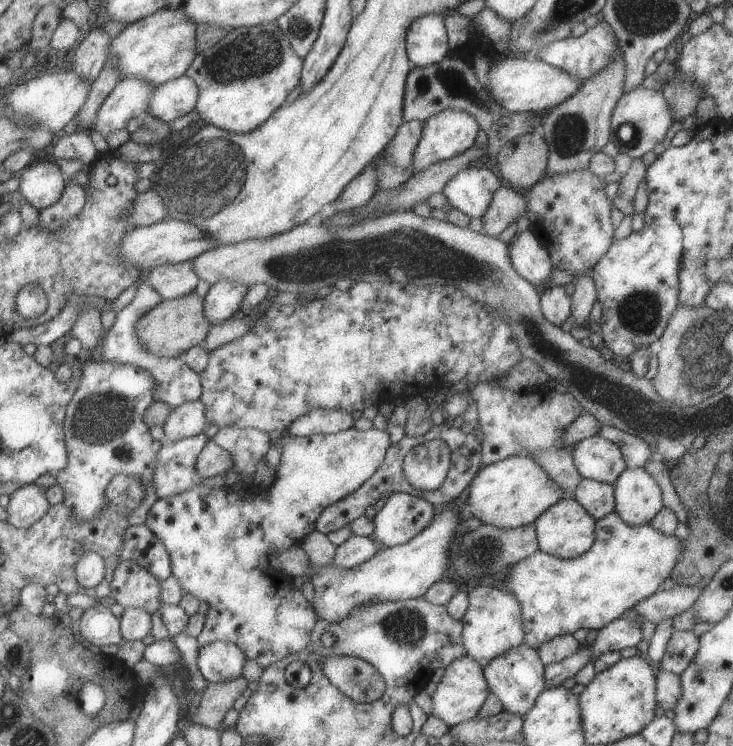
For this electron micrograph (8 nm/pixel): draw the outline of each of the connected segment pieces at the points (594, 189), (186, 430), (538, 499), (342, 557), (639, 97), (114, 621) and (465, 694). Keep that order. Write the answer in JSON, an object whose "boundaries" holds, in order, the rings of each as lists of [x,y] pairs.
{"boundaries":[[[[588,169],[547,174],[538,183],[522,191],[526,202],[528,229],[548,250],[552,268],[565,270],[575,278],[594,267],[613,240],[609,219],[612,200],[605,195],[606,183]]],[[[199,399],[187,401],[175,408],[164,427],[167,438],[172,443],[195,436],[208,426],[206,404]]],[[[517,455],[481,467],[467,488],[464,509],[481,523],[502,529],[532,523],[546,508],[565,498],[565,492],[553,482],[542,467],[529,457]]],[[[354,534],[338,546],[334,563],[339,568],[355,568],[371,560],[382,548],[377,538]]],[[[641,86],[633,87],[623,93],[612,108],[608,141],[614,144],[619,153],[627,154],[630,159],[645,159],[652,154],[653,146],[665,138],[665,132],[672,122],[668,104],[660,92]]],[[[94,604],[86,609],[80,620],[81,636],[97,647],[121,645],[125,641],[121,619],[103,604]]],[[[464,654],[444,668],[444,674],[439,683],[436,684],[434,693],[430,696],[432,700],[431,714],[448,724],[448,728],[455,726],[463,721],[475,718],[488,694],[483,669],[473,657]]]]}

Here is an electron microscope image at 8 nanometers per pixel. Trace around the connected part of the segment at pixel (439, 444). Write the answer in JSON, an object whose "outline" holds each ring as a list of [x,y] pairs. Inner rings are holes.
{"outline":[[[439,439],[419,442],[405,457],[404,471],[416,491],[434,491],[445,480],[450,467],[450,448]]]}

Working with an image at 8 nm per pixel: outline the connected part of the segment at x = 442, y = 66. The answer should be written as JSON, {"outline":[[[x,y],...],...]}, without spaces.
{"outline":[[[459,52],[446,56],[439,63],[430,67],[415,67],[410,72],[406,82],[406,102],[404,103],[404,119],[406,121],[419,121],[444,111],[445,109],[459,109],[468,112],[479,123],[480,129],[486,133],[486,154],[488,157],[499,152],[500,148],[516,136],[531,132],[540,132],[540,118],[527,111],[509,112],[504,109],[481,86],[475,77],[473,67],[465,61]]]}

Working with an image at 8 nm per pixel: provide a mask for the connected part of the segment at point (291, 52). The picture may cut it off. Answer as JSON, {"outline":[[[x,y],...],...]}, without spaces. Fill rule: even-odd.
{"outline":[[[277,22],[258,24],[254,27],[239,27],[210,49],[201,50],[187,71],[199,85],[200,97],[196,106],[205,124],[215,125],[228,131],[246,133],[254,131],[286,104],[287,96],[300,85],[304,58],[293,48],[290,38]]]}

